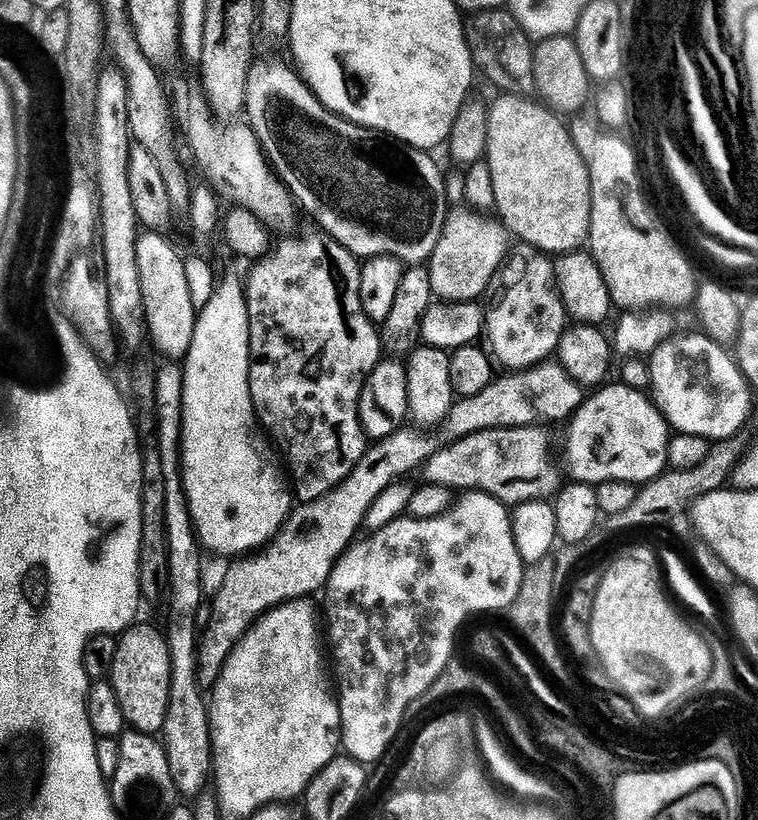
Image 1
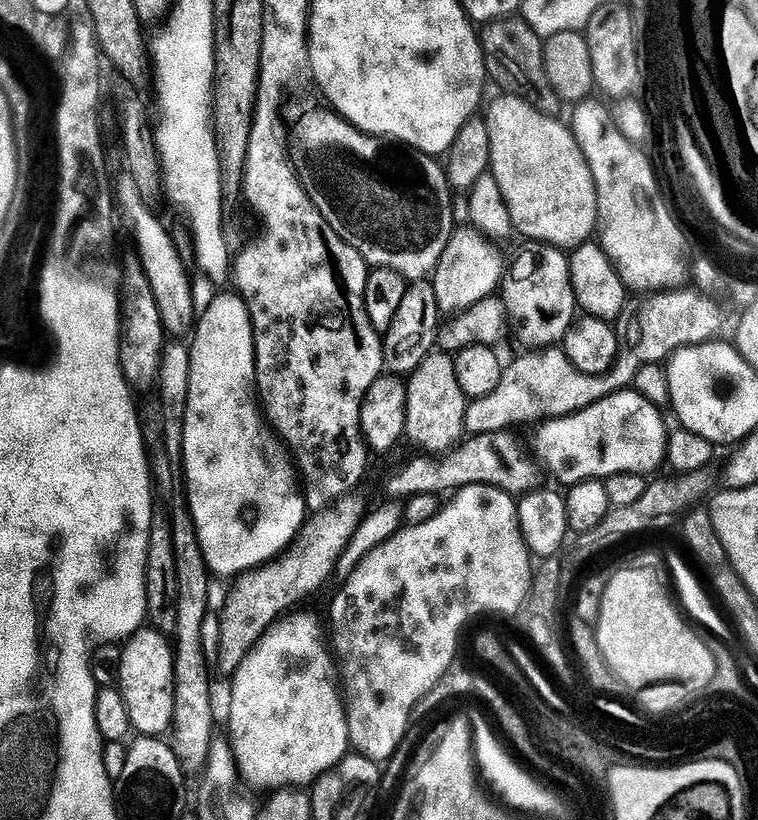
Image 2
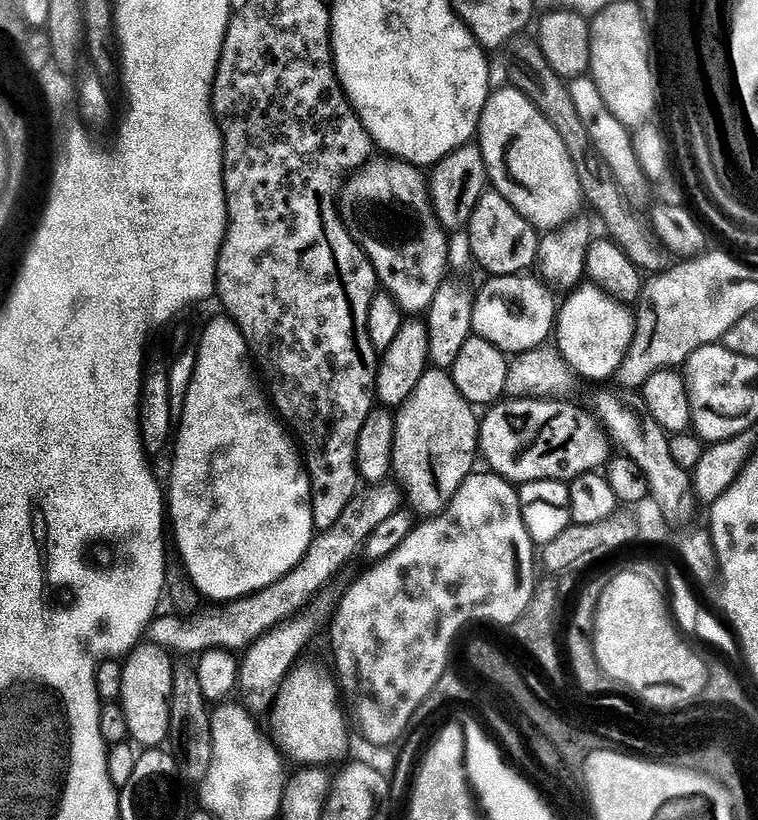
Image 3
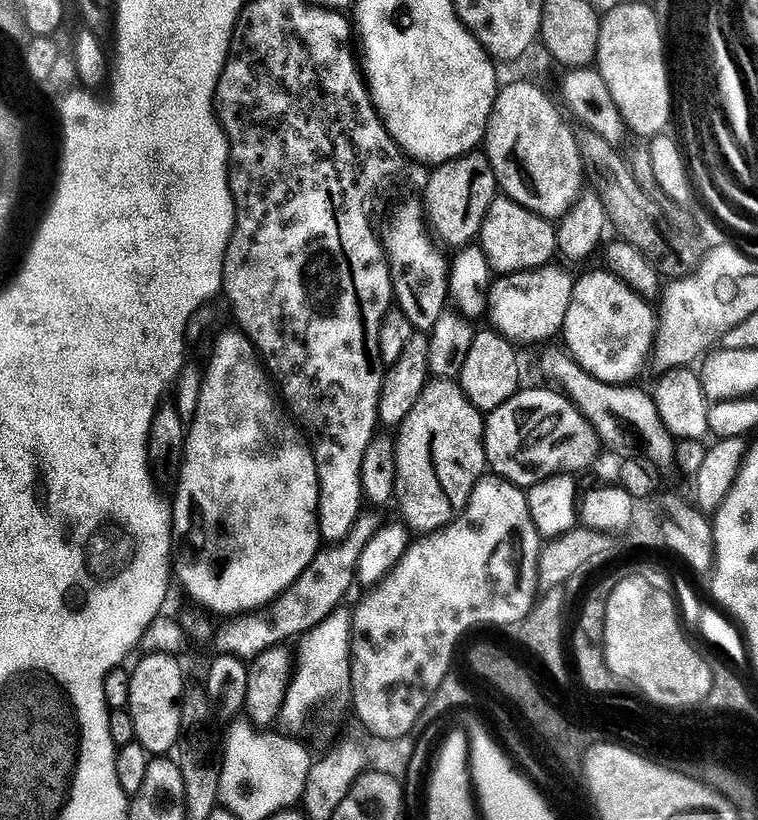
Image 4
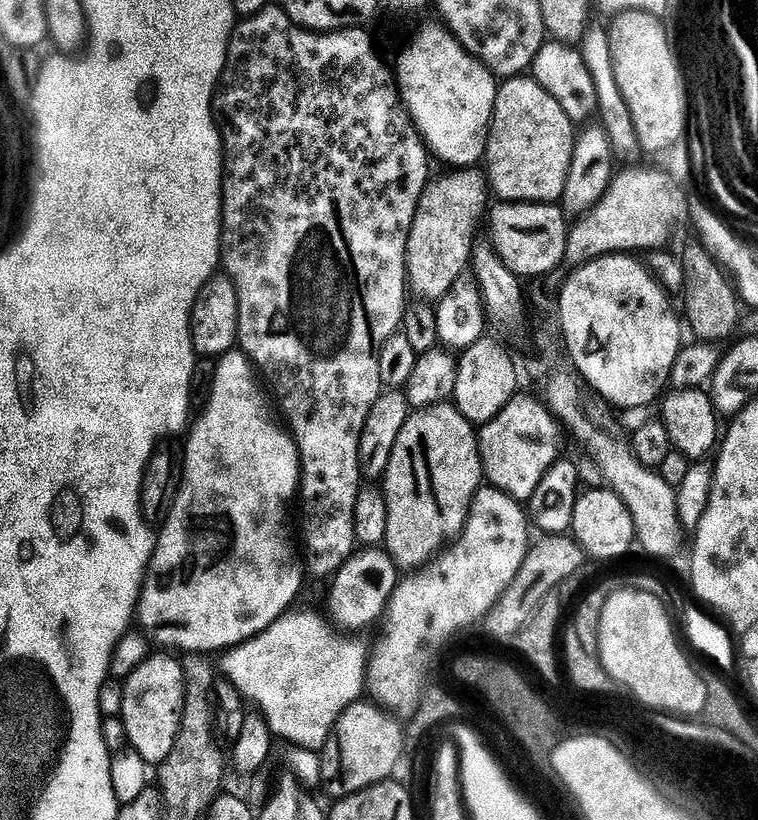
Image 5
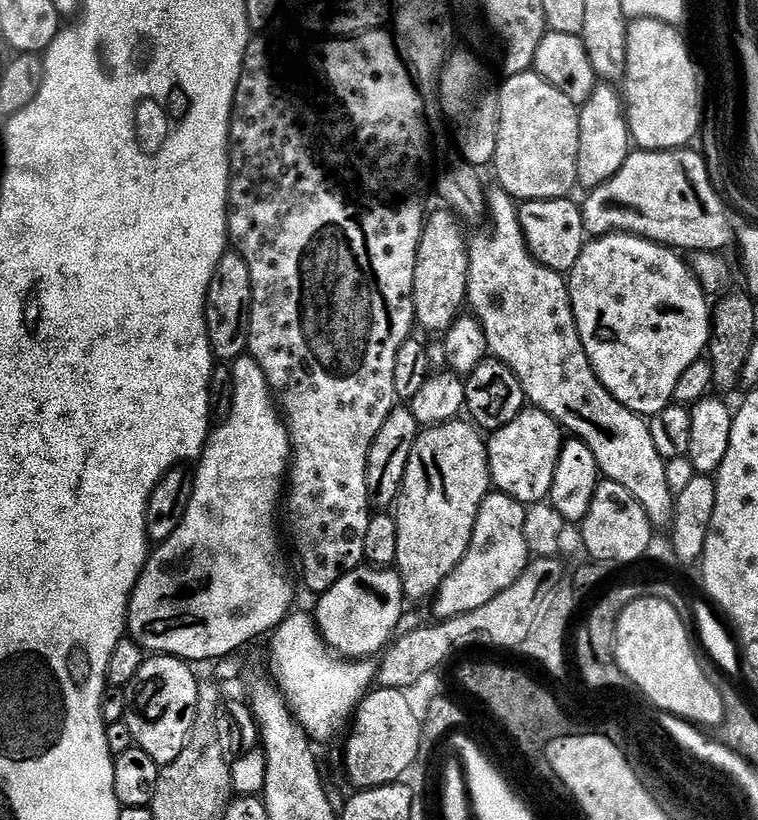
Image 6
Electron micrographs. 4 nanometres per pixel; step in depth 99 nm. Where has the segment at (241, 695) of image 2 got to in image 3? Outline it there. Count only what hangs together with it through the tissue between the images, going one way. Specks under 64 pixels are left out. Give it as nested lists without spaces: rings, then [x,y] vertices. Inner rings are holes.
[[[300,662],[292,668],[275,693],[270,736],[277,749],[291,763],[293,760],[296,766],[328,766],[331,760],[347,753],[350,727],[340,709],[341,689],[337,677],[333,676],[316,664]]]

